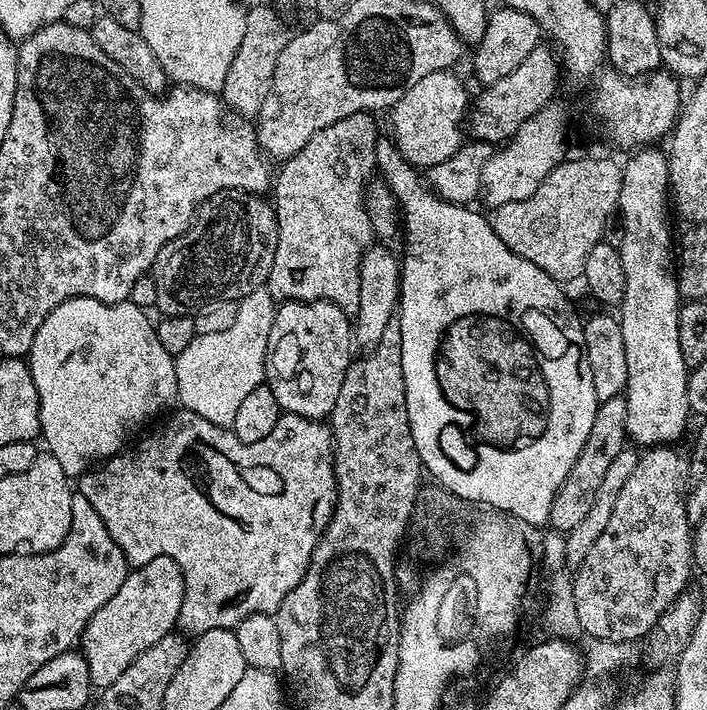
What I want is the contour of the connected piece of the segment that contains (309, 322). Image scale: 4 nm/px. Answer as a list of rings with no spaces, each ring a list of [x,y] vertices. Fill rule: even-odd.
[[[286,300],[277,307],[274,326],[270,326],[268,353],[264,359],[264,378],[278,398],[278,406],[284,412],[293,412],[307,420],[323,421],[331,417],[342,390],[342,378],[354,359],[354,324],[338,306],[325,300],[306,302],[305,300]]]

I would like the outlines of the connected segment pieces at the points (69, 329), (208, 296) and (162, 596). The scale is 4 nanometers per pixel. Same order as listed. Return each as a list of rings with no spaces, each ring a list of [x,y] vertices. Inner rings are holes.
[[[79,296],[54,306],[34,334],[26,363],[38,390],[40,436],[43,447],[58,458],[69,478],[79,478],[93,466],[115,456],[129,443],[132,432],[176,400],[175,359],[158,342],[156,325],[151,319],[148,321],[148,316],[145,309],[131,302],[103,304],[94,298]]]
[[[228,188],[214,194],[200,203],[190,227],[176,240],[162,246],[150,269],[158,286],[156,308],[161,317],[189,315],[190,310],[199,308],[205,300],[239,302],[246,294],[267,285],[270,266],[274,266],[274,250],[278,246],[278,222],[275,207],[264,199],[263,195],[238,188]]]
[[[168,556],[154,558],[154,562],[146,562],[146,566],[132,568],[129,571],[126,582],[122,582],[118,594],[86,622],[84,634],[78,641],[79,651],[86,658],[86,666],[90,670],[90,679],[97,689],[103,690],[118,679],[122,670],[142,654],[142,650],[147,650],[149,646],[154,646],[158,638],[162,638],[166,633],[173,631],[177,627],[180,611],[182,610],[182,598],[184,597],[184,579],[180,573],[180,567]]]

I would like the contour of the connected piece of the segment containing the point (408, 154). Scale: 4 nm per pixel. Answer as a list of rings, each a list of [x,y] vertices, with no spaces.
[[[451,71],[426,74],[422,82],[410,86],[402,98],[390,109],[391,139],[407,164],[417,170],[426,170],[451,160],[465,139],[466,117],[470,111],[470,96],[464,84]]]

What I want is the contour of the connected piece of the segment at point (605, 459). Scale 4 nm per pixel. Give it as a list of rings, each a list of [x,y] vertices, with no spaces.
[[[615,396],[597,403],[594,414],[594,426],[590,426],[590,435],[586,438],[586,446],[582,446],[582,454],[570,466],[570,474],[566,474],[566,482],[558,486],[558,494],[554,494],[554,506],[550,506],[548,524],[557,532],[567,534],[586,518],[590,506],[594,506],[594,498],[598,494],[598,486],[602,486],[602,478],[610,462],[626,447],[628,431],[626,430],[626,402],[623,396]]]

